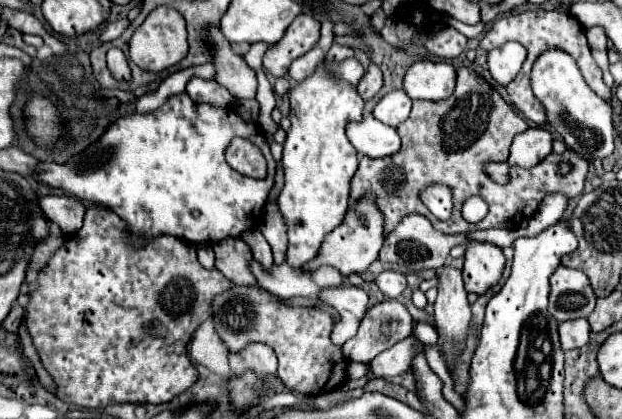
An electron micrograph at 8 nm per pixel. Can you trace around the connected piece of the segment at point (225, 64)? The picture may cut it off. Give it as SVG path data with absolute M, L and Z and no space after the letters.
M211 27L211 31L207 31L207 39L215 39L215 59L211 59L217 71L215 81L229 89L229 93L237 99L255 99L255 71L243 61L243 57L233 53L219 29Z

